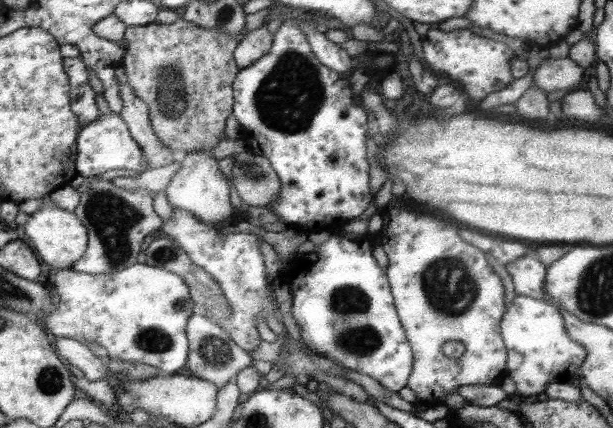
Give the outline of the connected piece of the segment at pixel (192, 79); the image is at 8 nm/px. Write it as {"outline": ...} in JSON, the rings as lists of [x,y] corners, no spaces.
{"outline":[[[180,17],[180,21],[172,23],[172,25],[158,25],[158,23],[152,23],[152,25],[146,25],[146,27],[128,27],[126,31],[126,41],[130,43],[128,47],[128,55],[124,57],[124,67],[126,67],[126,75],[128,75],[128,83],[130,87],[134,89],[136,97],[140,97],[142,101],[146,101],[150,105],[150,113],[152,113],[152,125],[154,125],[154,131],[158,133],[158,137],[178,155],[190,155],[190,153],[198,153],[198,151],[210,151],[216,147],[216,143],[220,143],[220,139],[226,139],[224,133],[228,129],[228,119],[234,115],[234,107],[236,107],[236,79],[242,71],[242,67],[236,63],[236,49],[240,47],[240,39],[228,35],[226,31],[210,31],[210,29],[204,29],[204,27],[198,27],[196,23],[190,23],[186,21],[184,17]]]}

